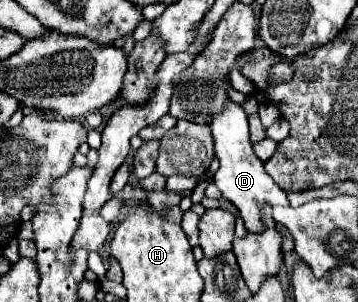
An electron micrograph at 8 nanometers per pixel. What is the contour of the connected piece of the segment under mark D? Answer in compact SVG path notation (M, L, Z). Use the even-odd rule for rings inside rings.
M228 99L222 111L212 117L210 131L214 137L214 151L220 161L220 169L214 175L216 187L230 203L238 207L248 231L262 231L262 223L258 223L258 207L262 203L288 205L288 199L286 193L274 183L274 179L264 171L264 163L252 151L252 143L248 139L248 119L244 109Z

